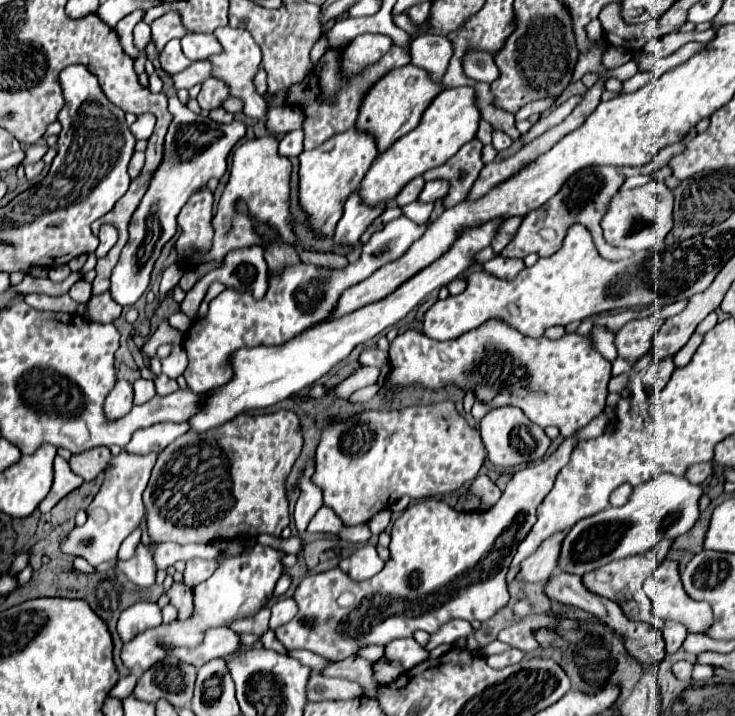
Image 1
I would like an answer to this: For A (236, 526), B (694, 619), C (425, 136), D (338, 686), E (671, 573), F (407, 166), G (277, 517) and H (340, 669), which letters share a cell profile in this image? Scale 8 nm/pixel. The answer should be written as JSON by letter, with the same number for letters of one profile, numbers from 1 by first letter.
{"A":1,"B":2,"C":3,"D":4,"E":2,"F":3,"G":1,"H":5}

